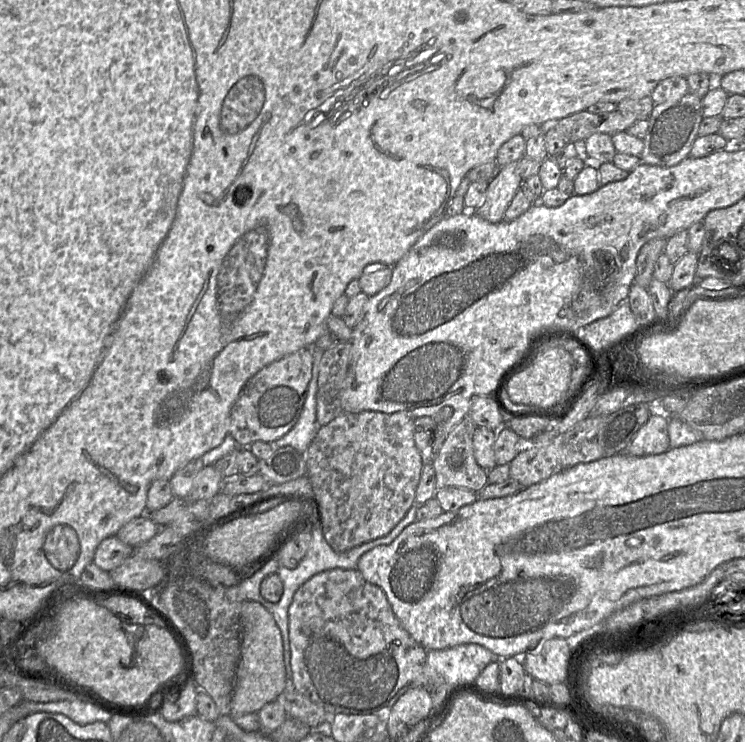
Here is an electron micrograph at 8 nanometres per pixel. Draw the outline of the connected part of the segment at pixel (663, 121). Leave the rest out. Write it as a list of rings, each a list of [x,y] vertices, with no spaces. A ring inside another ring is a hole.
[[[689,92],[679,100],[667,101],[654,106],[648,119],[648,131],[643,138],[644,149],[639,156],[642,163],[671,167],[689,157],[703,119],[702,99]]]

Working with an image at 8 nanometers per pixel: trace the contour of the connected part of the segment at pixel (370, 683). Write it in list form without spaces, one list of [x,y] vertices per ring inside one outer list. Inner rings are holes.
[[[335,568],[314,575],[305,582],[294,594],[292,603],[288,609],[289,642],[291,652],[292,675],[289,685],[295,691],[302,694],[312,702],[321,705],[331,714],[373,714],[387,706],[390,699],[406,684],[418,677],[424,667],[427,658],[427,650],[416,642],[413,637],[403,628],[394,614],[392,607],[384,591],[364,579],[357,569],[344,570]]]

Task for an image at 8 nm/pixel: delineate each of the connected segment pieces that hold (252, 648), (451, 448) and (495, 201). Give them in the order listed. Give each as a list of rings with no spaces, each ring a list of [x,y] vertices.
[[[244,601],[240,611],[241,654],[236,670],[230,716],[258,713],[287,687],[281,632],[273,616],[258,602]]]
[[[467,416],[448,435],[432,464],[436,473],[437,490],[447,487],[465,488],[479,493],[488,484],[488,471],[476,461],[473,434],[476,425]]]
[[[512,162],[500,167],[498,174],[489,182],[481,205],[469,211],[475,211],[478,216],[491,223],[501,222],[506,209],[523,184],[516,164],[517,162]]]

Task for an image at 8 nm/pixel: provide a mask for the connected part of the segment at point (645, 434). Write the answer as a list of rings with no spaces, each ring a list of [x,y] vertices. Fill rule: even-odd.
[[[664,413],[651,415],[621,454],[643,457],[665,453],[670,449],[668,423],[669,417]]]

